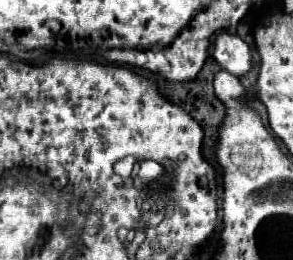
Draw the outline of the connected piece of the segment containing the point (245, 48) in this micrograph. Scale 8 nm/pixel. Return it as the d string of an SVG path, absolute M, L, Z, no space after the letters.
M219 34L215 38L215 50L213 58L231 74L243 76L251 70L253 66L253 56L249 52L249 44L243 42L237 34Z

